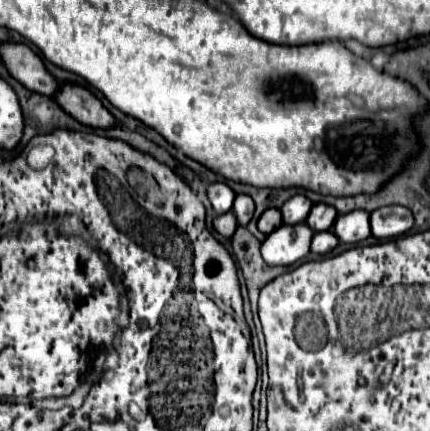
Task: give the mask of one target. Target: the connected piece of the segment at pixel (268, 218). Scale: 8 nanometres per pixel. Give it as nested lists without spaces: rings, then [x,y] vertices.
[[[278,208],[266,210],[266,212],[260,216],[260,220],[258,220],[258,228],[260,228],[260,232],[264,232],[264,234],[270,234],[270,232],[276,230],[278,226],[282,226],[282,214],[280,214]]]

